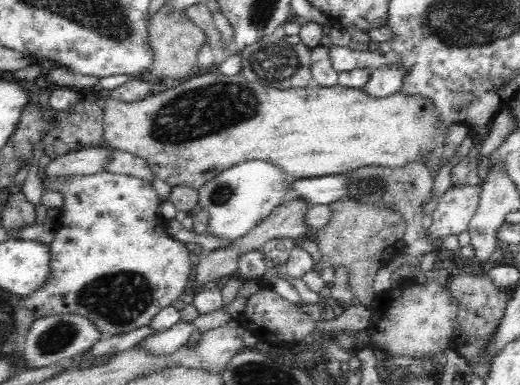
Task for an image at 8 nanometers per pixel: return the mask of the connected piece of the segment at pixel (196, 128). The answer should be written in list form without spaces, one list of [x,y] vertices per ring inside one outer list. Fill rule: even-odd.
[[[194,72],[191,78],[180,83],[176,87],[170,89],[159,87],[157,91],[149,94],[147,97],[136,102],[116,100],[108,98],[102,102],[104,119],[102,121],[104,127],[103,145],[111,150],[127,151],[131,155],[143,158],[143,161],[149,166],[152,175],[155,175],[161,181],[165,181],[169,186],[183,186],[198,190],[202,184],[209,183],[216,175],[226,168],[233,167],[245,160],[261,159],[269,165],[276,167],[281,173],[292,177],[292,179],[312,178],[326,175],[339,175],[355,168],[366,165],[382,165],[385,167],[399,167],[407,162],[419,161],[421,157],[429,155],[429,153],[440,153],[443,145],[443,133],[439,133],[437,137],[433,137],[435,129],[435,104],[432,100],[419,96],[419,94],[405,94],[405,92],[396,92],[393,95],[386,96],[381,99],[377,96],[368,95],[363,88],[347,88],[341,87],[339,84],[332,87],[319,87],[312,84],[305,89],[289,89],[287,91],[279,91],[277,88],[270,88],[260,83],[249,81],[243,74],[224,75],[221,72],[206,72],[199,74]]]

